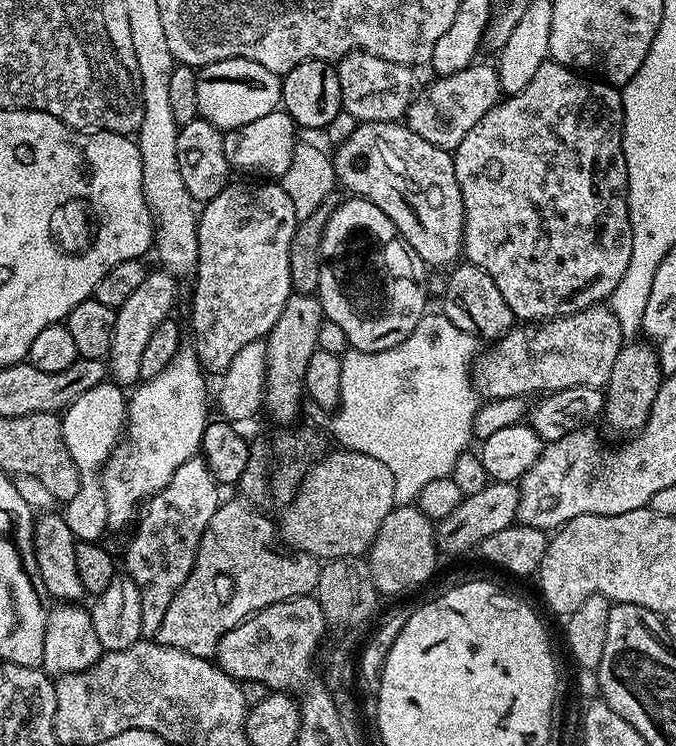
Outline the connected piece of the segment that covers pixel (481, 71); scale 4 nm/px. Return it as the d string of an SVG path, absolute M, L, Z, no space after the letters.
M480 63L458 70L458 74L436 76L433 84L421 96L419 93L409 106L406 113L409 130L434 146L455 150L502 96L495 67L491 63Z

